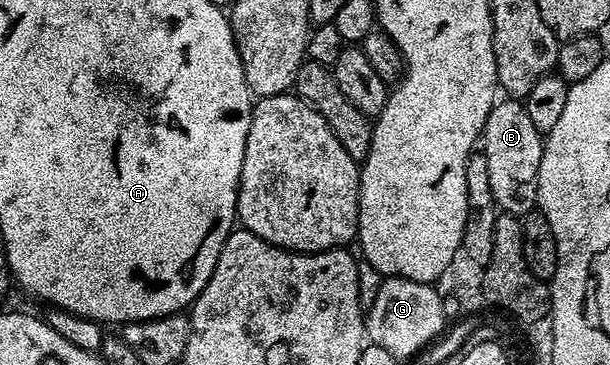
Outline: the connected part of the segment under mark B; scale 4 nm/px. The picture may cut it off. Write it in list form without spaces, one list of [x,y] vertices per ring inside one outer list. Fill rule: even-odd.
[[[498,100],[489,111],[483,134],[483,154],[487,161],[493,202],[506,214],[523,217],[537,202],[539,164],[544,151],[543,135],[534,126],[522,100]]]

